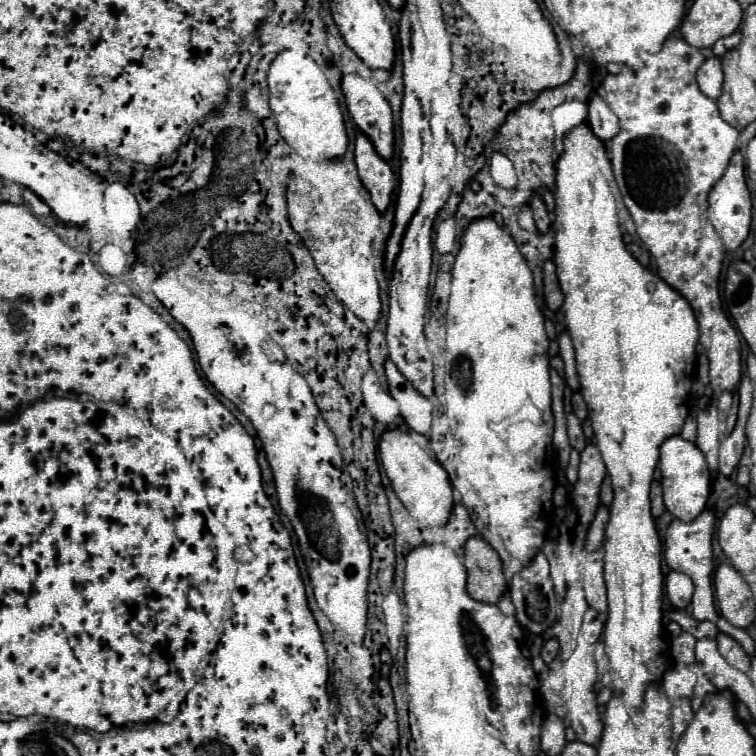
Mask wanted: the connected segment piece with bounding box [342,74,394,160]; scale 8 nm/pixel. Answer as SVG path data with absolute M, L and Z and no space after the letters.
M346 74L342 78L342 92L358 128L374 142L376 152L388 160L394 142L394 122L388 100L370 80L358 74Z

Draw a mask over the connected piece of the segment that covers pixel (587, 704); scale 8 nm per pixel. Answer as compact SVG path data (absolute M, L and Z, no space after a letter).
M574 650L562 666L568 674L570 688L570 698L566 702L570 726L580 742L596 746L602 736L602 720L598 714L596 694L592 690L596 682L596 662L590 656L582 658L580 650Z

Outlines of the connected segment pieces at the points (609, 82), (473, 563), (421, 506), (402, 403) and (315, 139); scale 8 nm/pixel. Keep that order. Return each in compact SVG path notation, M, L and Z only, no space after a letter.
M670 36L660 52L644 58L644 68L632 70L624 66L620 74L606 74L602 80L602 92L610 110L620 118L620 132L608 142L608 152L612 154L612 168L624 204L636 222L636 232L643 246L655 258L658 276L678 290L694 308L700 324L698 346L710 360L710 386L718 396L724 390L736 390L742 378L742 356L738 332L724 316L720 304L718 278L722 270L724 244L708 222L708 194L714 182L724 174L730 156L736 150L738 130L720 118L716 102L706 98L696 84L696 70L704 60L706 58L698 48L690 46L682 38Z
M472 536L464 546L464 566L468 570L468 594L480 602L498 602L506 592L506 578L496 550L480 536Z
M394 428L382 434L380 438L380 460L390 478L390 484L402 504L408 508L410 516L420 520L426 526L442 526L450 516L454 506L452 500L452 486L448 480L446 470L438 460L434 460L422 446L412 442L406 430Z
M390 360L386 362L386 378L388 378L388 390L392 398L398 402L400 416L404 418L406 426L420 434L426 434L430 430L434 412L432 400L418 394L418 390L414 390L414 386L410 386L406 378L402 378L400 370Z
M284 50L270 64L268 72L270 108L278 122L282 138L302 156L312 160L328 160L342 156L348 146L342 110L326 74L304 52Z

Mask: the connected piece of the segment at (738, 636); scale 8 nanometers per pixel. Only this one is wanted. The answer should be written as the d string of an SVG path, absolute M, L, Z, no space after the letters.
M705 510L697 518L691 522L682 522L682 520L674 520L668 526L668 532L663 540L663 556L666 564L676 572L682 572L686 576L692 578L694 582L694 598L692 598L692 616L696 620L710 620L714 624L718 624L718 628L726 634L730 634L736 642L740 642L740 646L752 656L754 654L754 640L746 634L746 630L742 628L734 628L728 622L724 622L714 608L714 590L712 590L712 537L714 534L715 516L712 510Z

